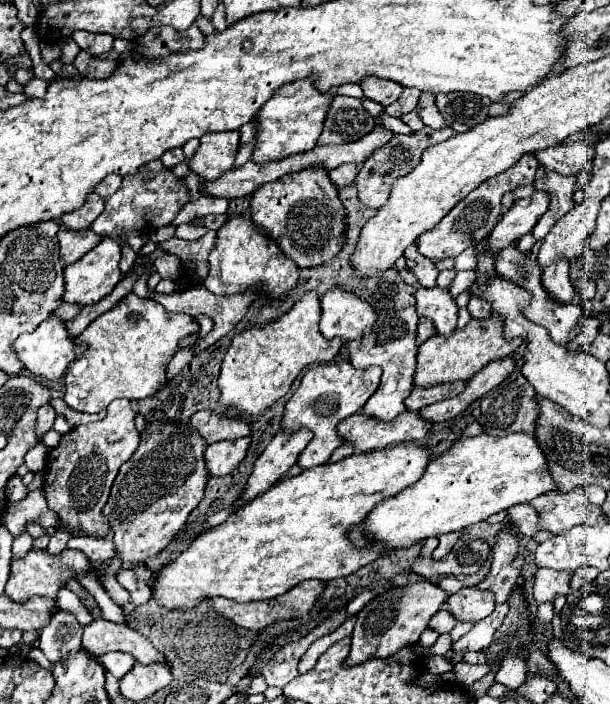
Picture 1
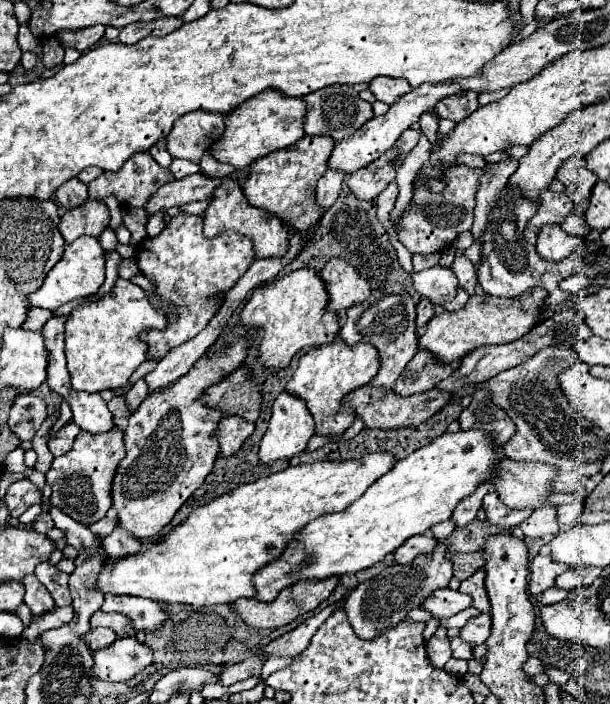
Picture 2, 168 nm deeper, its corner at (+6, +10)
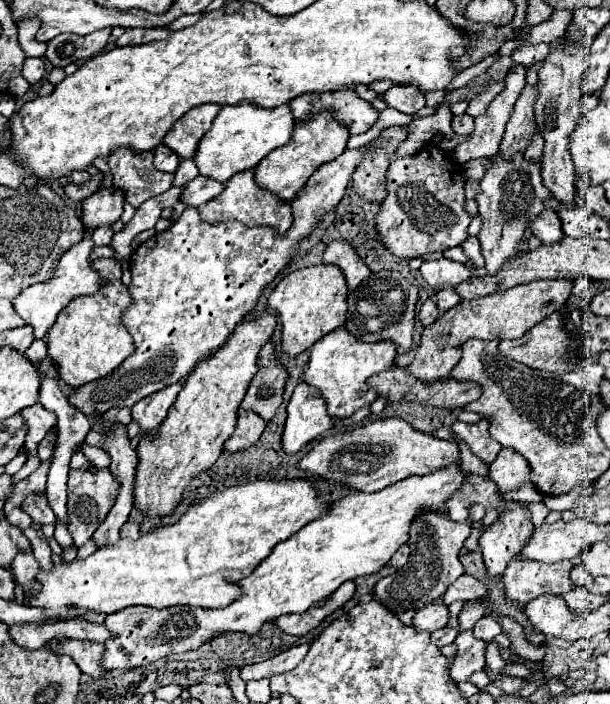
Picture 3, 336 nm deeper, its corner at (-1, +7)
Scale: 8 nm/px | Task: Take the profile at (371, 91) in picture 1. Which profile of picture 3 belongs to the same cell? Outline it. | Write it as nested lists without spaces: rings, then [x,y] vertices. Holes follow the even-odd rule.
[[[394,85],[392,89],[388,89],[384,93],[384,101],[388,103],[388,107],[394,107],[406,115],[414,115],[418,109],[426,105],[422,91],[418,91],[416,87],[402,87],[402,85]]]

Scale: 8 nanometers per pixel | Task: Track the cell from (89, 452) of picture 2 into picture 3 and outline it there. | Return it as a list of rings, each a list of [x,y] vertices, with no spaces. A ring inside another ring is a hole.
[[[110,469],[70,471],[70,477],[68,477],[68,505],[66,505],[68,519],[70,519],[68,531],[70,531],[70,535],[72,535],[72,539],[78,547],[82,547],[94,535],[94,531],[102,525],[110,507],[114,505],[116,493],[118,493],[118,481],[110,473]]]

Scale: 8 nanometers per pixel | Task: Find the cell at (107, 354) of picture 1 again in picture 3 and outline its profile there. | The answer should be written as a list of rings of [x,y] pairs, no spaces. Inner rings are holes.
[[[96,259],[94,269],[102,273],[106,283],[94,295],[72,299],[58,313],[58,319],[46,333],[48,359],[54,363],[60,381],[74,389],[102,375],[108,375],[136,349],[134,341],[130,339],[130,333],[122,325],[122,313],[130,305],[130,293],[128,287],[120,281],[120,263],[116,259]]]

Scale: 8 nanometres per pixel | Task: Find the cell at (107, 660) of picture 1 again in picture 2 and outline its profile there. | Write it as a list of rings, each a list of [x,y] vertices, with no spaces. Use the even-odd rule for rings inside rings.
[[[95,628],[95,630],[87,632],[85,640],[87,640],[87,644],[89,644],[93,650],[99,650],[99,648],[111,646],[111,644],[117,640],[117,634],[111,632],[109,628]]]

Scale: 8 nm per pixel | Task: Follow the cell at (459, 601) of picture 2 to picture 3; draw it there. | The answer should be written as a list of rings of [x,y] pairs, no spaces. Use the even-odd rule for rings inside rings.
[[[442,601],[424,605],[422,609],[416,611],[412,619],[412,625],[416,627],[416,631],[428,631],[428,633],[446,627],[446,623],[448,623],[448,607],[442,605]]]

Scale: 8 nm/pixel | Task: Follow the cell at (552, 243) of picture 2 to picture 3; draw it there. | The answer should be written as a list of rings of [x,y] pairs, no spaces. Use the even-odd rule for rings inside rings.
[[[546,209],[542,211],[542,215],[538,215],[536,219],[532,219],[528,223],[528,229],[544,243],[544,245],[552,245],[552,243],[558,243],[564,233],[562,233],[562,223],[556,215],[556,211],[552,209]]]

